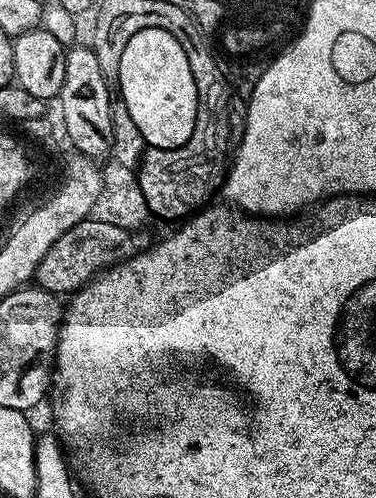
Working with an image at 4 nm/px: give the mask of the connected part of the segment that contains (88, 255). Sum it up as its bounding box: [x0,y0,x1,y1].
[34,217,153,295]

